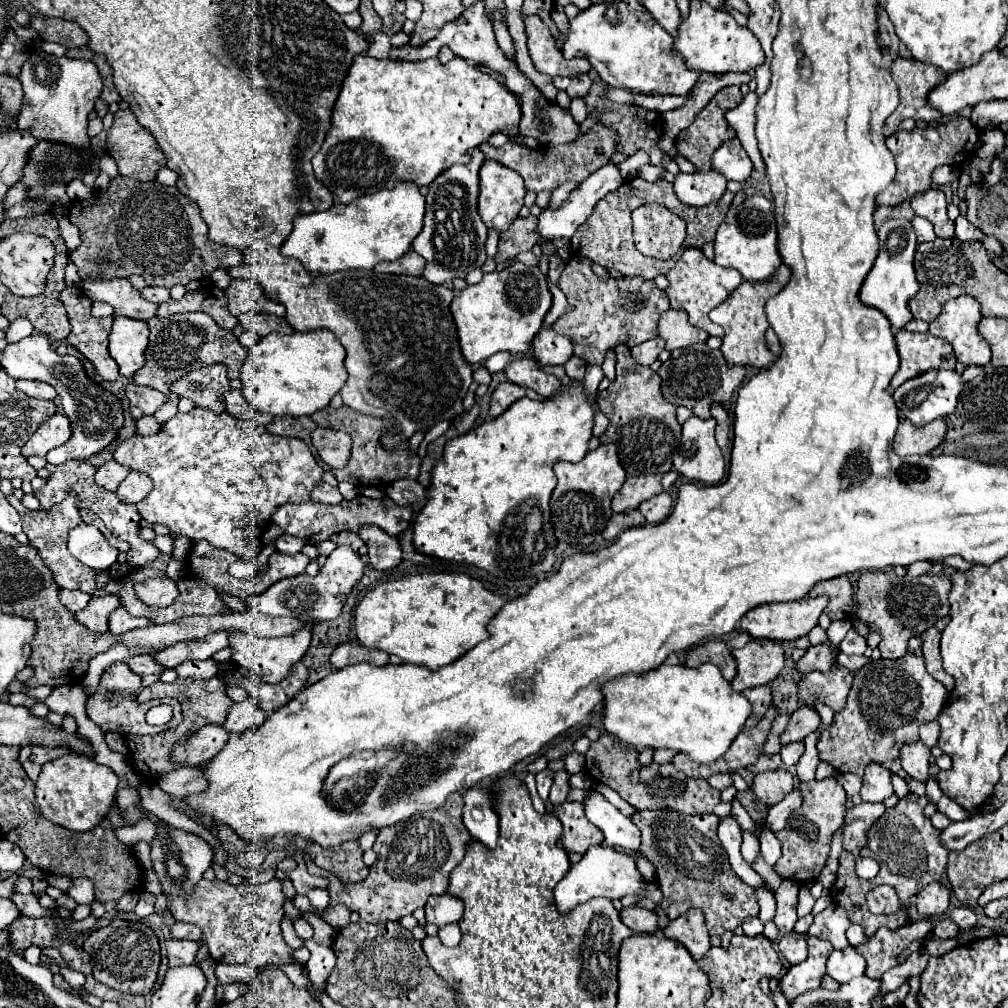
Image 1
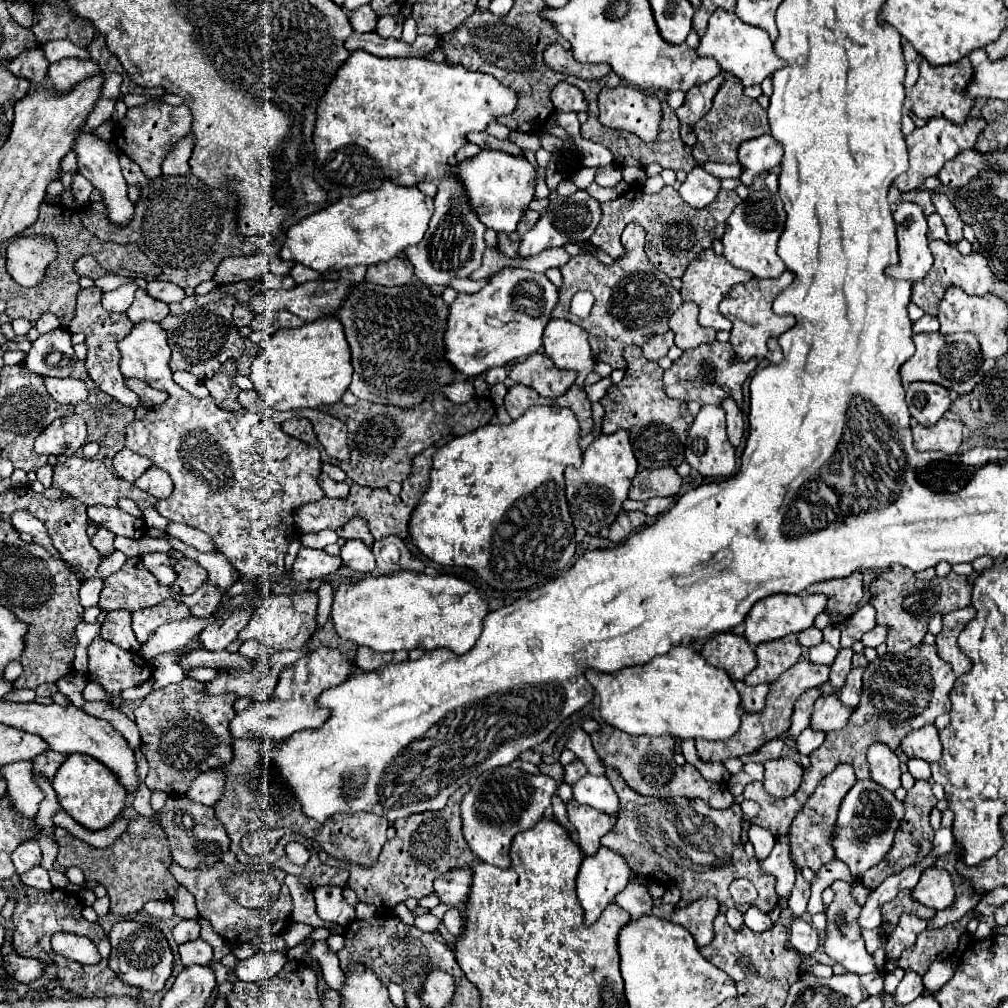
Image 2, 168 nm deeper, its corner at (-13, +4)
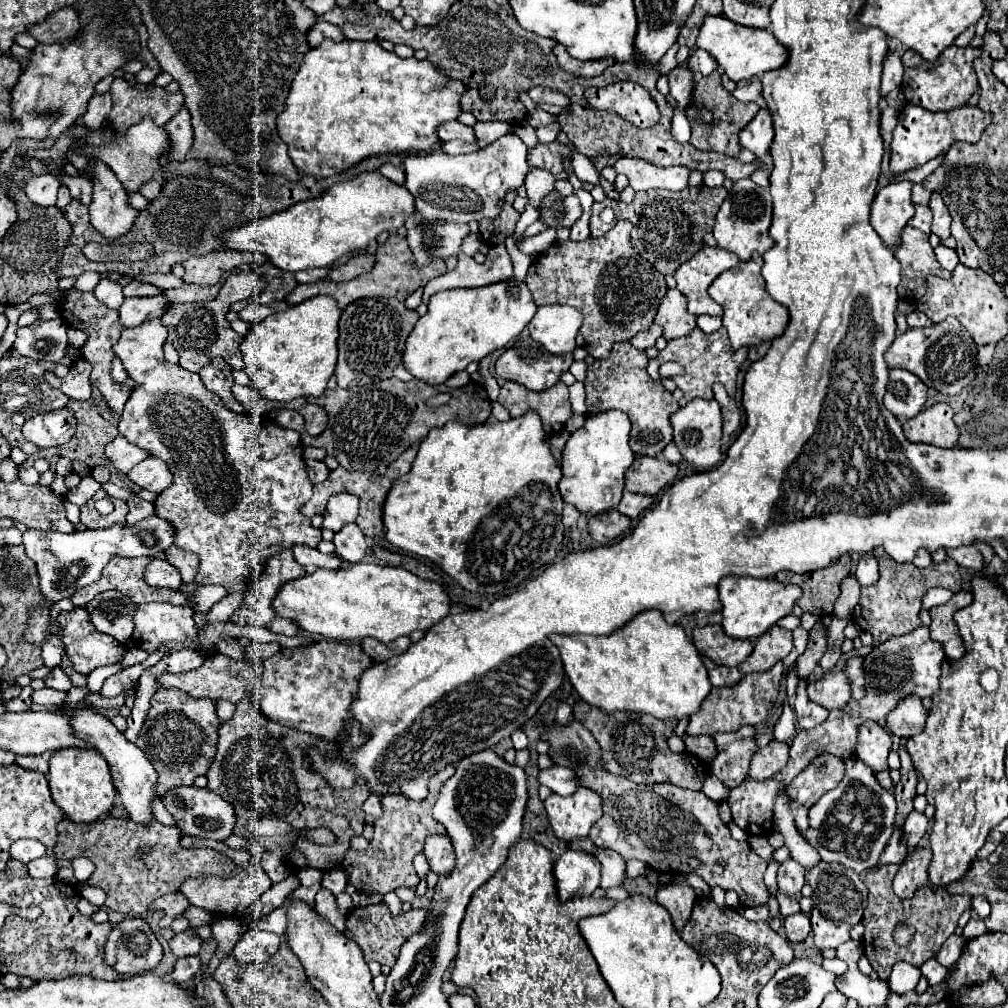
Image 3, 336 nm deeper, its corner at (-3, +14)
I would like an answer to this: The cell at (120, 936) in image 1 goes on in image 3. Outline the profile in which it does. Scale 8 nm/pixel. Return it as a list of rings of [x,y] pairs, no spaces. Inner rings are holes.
[[[125,918],[107,936],[105,962],[119,974],[145,974],[163,958],[163,948],[143,918]]]

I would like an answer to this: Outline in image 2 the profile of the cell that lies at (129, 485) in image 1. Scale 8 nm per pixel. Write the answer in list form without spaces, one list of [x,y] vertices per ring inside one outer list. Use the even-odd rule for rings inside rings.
[[[151,466],[147,472],[143,472],[137,480],[135,480],[135,486],[153,494],[155,498],[163,500],[163,498],[169,498],[171,492],[173,492],[173,482],[169,478],[169,474],[157,466]]]

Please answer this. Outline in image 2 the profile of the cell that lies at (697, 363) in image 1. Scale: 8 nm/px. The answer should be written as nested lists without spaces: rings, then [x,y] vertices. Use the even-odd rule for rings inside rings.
[[[711,342],[711,344],[701,344],[693,350],[685,350],[683,356],[673,362],[673,366],[669,370],[665,370],[663,374],[663,388],[665,394],[669,398],[677,398],[683,402],[699,402],[701,406],[705,404],[713,404],[719,406],[723,402],[723,398],[731,396],[737,406],[743,404],[743,382],[749,378],[749,374],[757,368],[757,360],[749,360],[743,362],[735,352],[733,346],[729,342],[721,344],[721,342]]]

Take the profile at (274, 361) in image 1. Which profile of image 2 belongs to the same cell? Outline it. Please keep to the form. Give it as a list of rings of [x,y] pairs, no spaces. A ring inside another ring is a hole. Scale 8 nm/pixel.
[[[319,318],[299,328],[281,328],[261,342],[249,380],[273,410],[297,410],[335,404],[351,382],[351,352],[337,318]]]

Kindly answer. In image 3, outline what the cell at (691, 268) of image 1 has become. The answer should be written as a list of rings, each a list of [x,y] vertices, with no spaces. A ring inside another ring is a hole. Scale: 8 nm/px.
[[[701,246],[701,250],[691,260],[683,262],[683,266],[675,270],[677,288],[687,296],[691,314],[723,316],[721,306],[709,298],[707,288],[721,272],[735,268],[737,264],[739,264],[739,258],[735,258],[735,254],[731,254],[729,250],[723,250],[717,246],[715,248]]]

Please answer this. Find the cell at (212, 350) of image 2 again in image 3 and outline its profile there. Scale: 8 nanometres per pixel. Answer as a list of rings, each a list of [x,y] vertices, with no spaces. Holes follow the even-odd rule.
[[[235,272],[231,274],[225,284],[221,286],[217,298],[207,302],[185,302],[185,304],[169,304],[165,314],[161,316],[163,326],[169,330],[167,342],[175,346],[179,352],[179,366],[189,372],[199,372],[209,360],[215,356],[223,356],[227,364],[235,370],[243,368],[243,358],[239,352],[239,346],[243,342],[243,336],[231,330],[231,324],[227,322],[225,314],[229,312],[231,302],[237,302],[241,298],[253,298],[261,294],[265,288],[265,282],[255,272]]]

